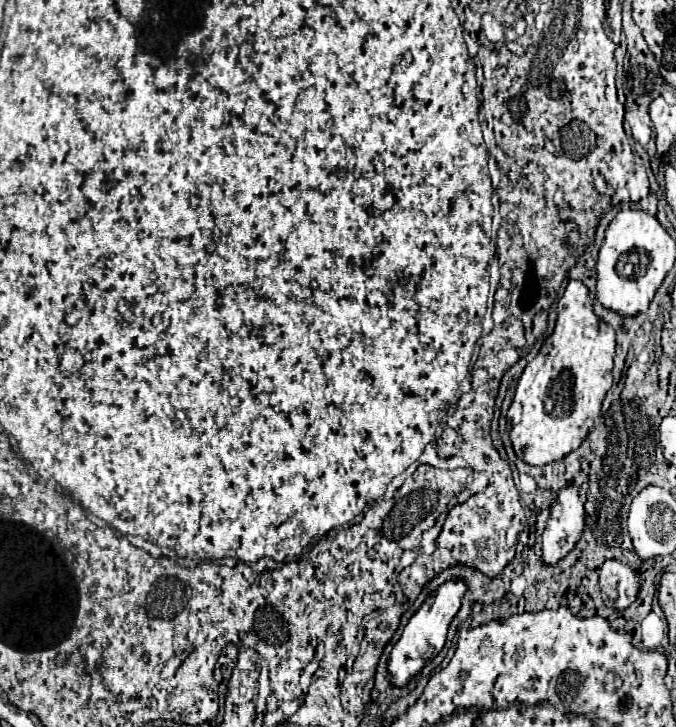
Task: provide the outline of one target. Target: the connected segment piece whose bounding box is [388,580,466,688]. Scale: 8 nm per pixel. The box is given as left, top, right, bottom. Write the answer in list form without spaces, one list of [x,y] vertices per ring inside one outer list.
[[[460,580],[446,582],[436,592],[432,592],[428,596],[428,600],[420,606],[420,610],[410,618],[400,640],[394,644],[394,648],[390,652],[390,660],[388,660],[388,674],[390,674],[390,682],[394,686],[398,686],[398,688],[406,686],[408,680],[424,668],[424,662],[428,658],[434,658],[444,648],[448,624],[452,622],[452,618],[460,610],[460,602],[462,602],[464,592],[466,592],[464,582],[460,582]]]

